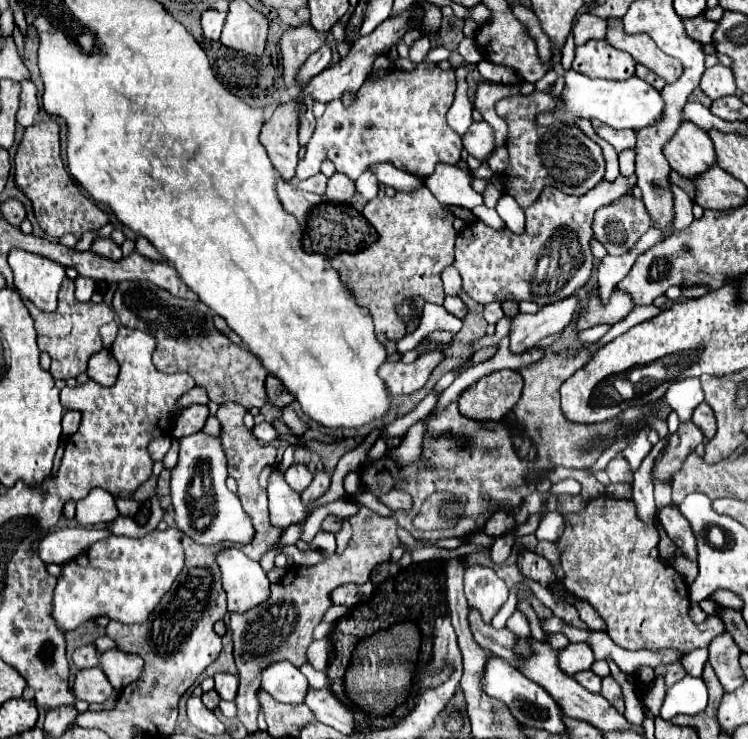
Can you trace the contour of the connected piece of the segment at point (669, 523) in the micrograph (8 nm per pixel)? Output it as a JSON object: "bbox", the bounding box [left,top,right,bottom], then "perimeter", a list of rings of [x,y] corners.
{"bbox":[656,505,696,559],"perimeter":[[[674,505],[660,507],[656,511],[656,517],[658,517],[660,525],[664,527],[664,531],[668,533],[668,537],[674,541],[674,545],[688,559],[696,559],[696,539],[692,535],[692,529],[688,527],[688,521],[680,515],[678,507],[674,507]]]}

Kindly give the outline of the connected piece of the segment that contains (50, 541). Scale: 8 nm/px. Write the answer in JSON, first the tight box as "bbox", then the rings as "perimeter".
{"bbox":[38,529,110,563],"perimeter":[[[60,529],[54,533],[48,533],[40,545],[38,545],[38,555],[44,563],[66,563],[74,559],[78,553],[86,551],[92,543],[108,537],[110,531],[106,529]]]}

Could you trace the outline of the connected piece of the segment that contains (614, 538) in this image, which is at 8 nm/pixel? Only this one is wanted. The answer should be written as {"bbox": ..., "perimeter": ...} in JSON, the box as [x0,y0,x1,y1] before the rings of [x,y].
{"bbox":[534,495,726,655],"perimeter":[[[600,495],[596,499],[590,499],[580,513],[566,515],[564,521],[564,535],[554,543],[540,541],[534,551],[552,565],[554,575],[560,583],[564,583],[572,593],[582,591],[582,601],[588,601],[600,613],[606,623],[606,633],[616,645],[628,651],[676,649],[686,655],[694,649],[708,647],[714,637],[726,633],[724,621],[716,615],[708,617],[700,625],[692,623],[692,619],[688,617],[690,601],[686,583],[672,567],[650,557],[650,549],[658,543],[658,531],[652,531],[652,527],[644,527],[636,519],[636,505],[632,503],[632,499],[612,499],[610,495]]]}

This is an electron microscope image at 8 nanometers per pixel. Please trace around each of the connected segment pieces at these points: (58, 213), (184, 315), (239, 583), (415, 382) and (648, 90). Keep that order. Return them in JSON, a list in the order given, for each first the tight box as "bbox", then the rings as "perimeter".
[{"bbox":[14,121,108,239],"perimeter":[[[44,121],[44,123],[36,123],[32,127],[26,127],[24,137],[22,137],[16,157],[14,157],[14,161],[16,161],[14,183],[32,201],[36,221],[46,235],[58,239],[66,233],[72,233],[78,239],[82,239],[82,235],[86,231],[104,227],[108,223],[108,215],[94,201],[84,197],[78,191],[78,185],[74,183],[74,179],[68,175],[68,171],[60,159],[58,131],[60,131],[60,125],[56,121]]]},{"bbox":[112,283,268,409],"perimeter":[[[120,283],[116,293],[114,293],[112,307],[114,307],[114,311],[120,317],[124,327],[132,327],[132,329],[144,327],[146,331],[150,331],[156,337],[158,347],[154,351],[154,365],[158,371],[162,371],[162,373],[184,371],[184,373],[192,375],[196,385],[204,387],[210,401],[214,401],[218,405],[226,403],[226,401],[240,403],[246,409],[252,409],[252,407],[260,409],[266,405],[268,399],[266,399],[264,379],[268,373],[264,373],[260,363],[256,363],[256,359],[252,359],[252,355],[248,355],[248,349],[234,345],[226,335],[222,335],[220,331],[214,329],[212,317],[208,313],[208,307],[204,307],[204,303],[188,301],[188,299],[176,299],[152,283]]]},{"bbox":[216,547,270,611],"perimeter":[[[228,547],[216,555],[222,573],[222,587],[228,595],[228,611],[248,611],[268,597],[270,581],[258,561],[248,559],[240,549]]]},{"bbox":[380,352,444,395],"perimeter":[[[429,352],[421,355],[414,363],[384,363],[380,367],[380,377],[388,383],[392,395],[414,393],[423,387],[434,368],[444,360],[442,352]]]},{"bbox":[536,69,664,131],"perimeter":[[[562,69],[562,77],[566,85],[560,95],[560,103],[554,111],[536,115],[538,127],[550,127],[554,123],[576,125],[578,119],[588,119],[588,121],[598,119],[602,123],[608,123],[614,129],[638,131],[646,125],[652,125],[654,119],[660,119],[662,115],[664,103],[660,99],[660,93],[652,89],[648,83],[640,81],[638,77],[632,77],[628,81],[606,81],[606,79],[592,79],[574,69]]]}]

